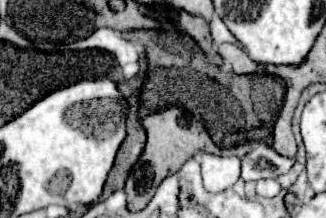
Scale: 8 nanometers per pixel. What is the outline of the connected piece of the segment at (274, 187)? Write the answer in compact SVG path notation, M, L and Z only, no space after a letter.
M269 178L269 180L259 180L259 182L257 182L257 194L259 194L259 196L275 198L279 192L281 192L281 184L279 184L277 180L273 180L273 178Z

